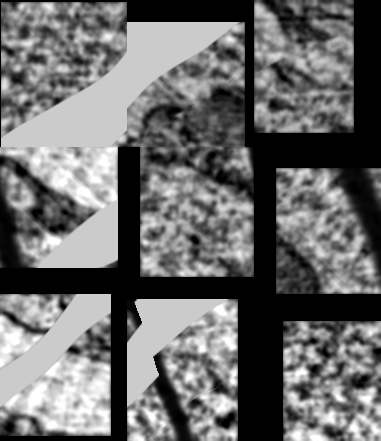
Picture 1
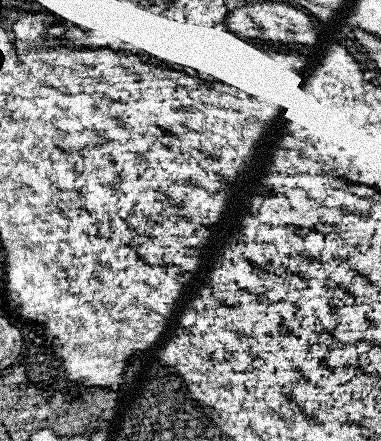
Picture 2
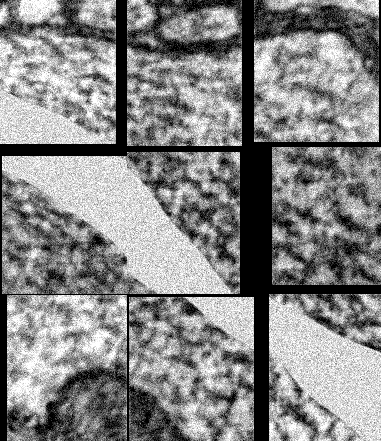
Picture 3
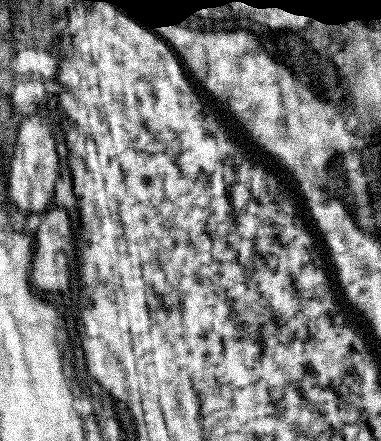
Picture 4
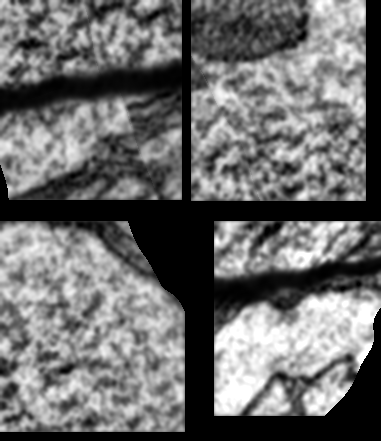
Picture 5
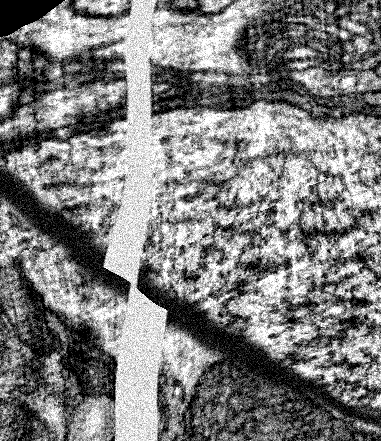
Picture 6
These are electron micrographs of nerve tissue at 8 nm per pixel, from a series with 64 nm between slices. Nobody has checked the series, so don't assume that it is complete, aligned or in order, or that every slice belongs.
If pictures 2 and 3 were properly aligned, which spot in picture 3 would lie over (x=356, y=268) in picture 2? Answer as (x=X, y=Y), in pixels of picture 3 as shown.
(x=362, y=249)

